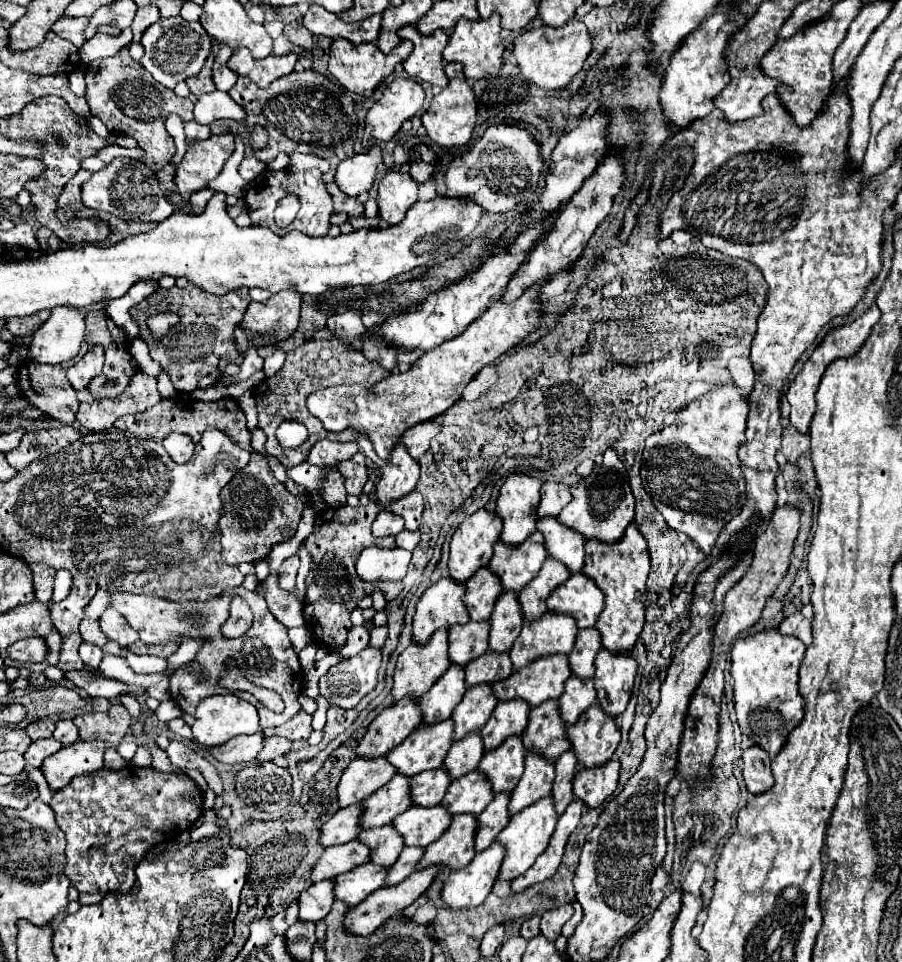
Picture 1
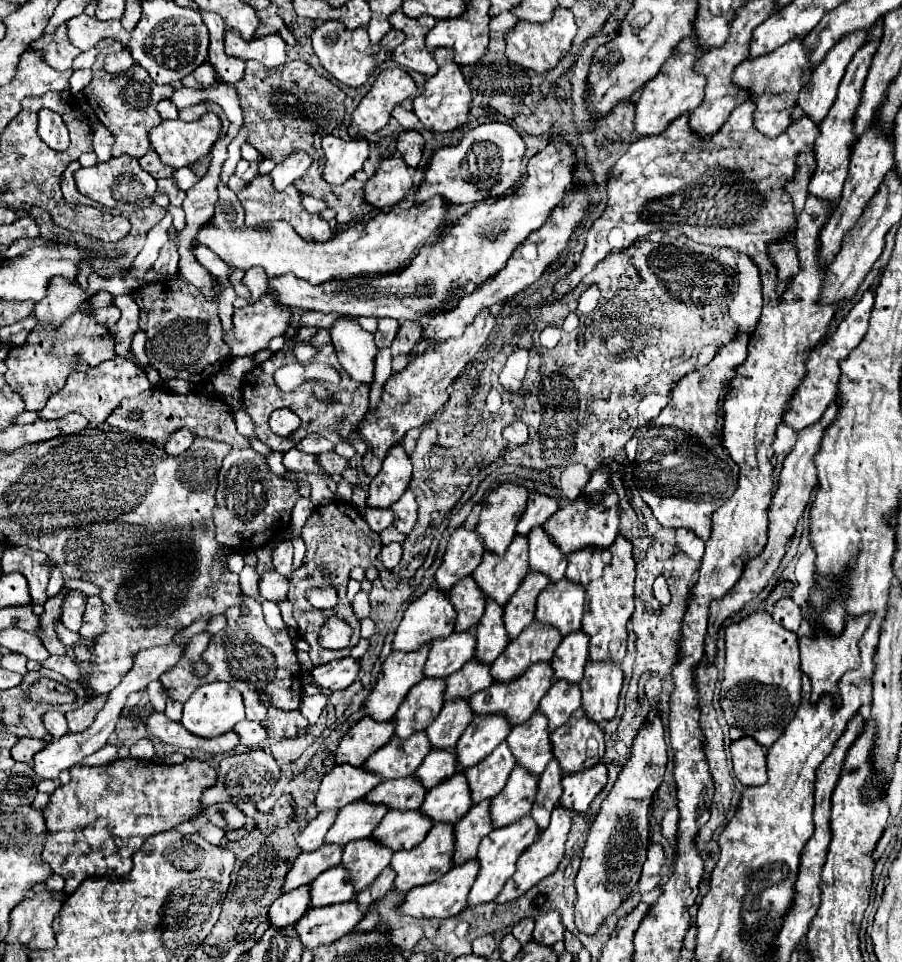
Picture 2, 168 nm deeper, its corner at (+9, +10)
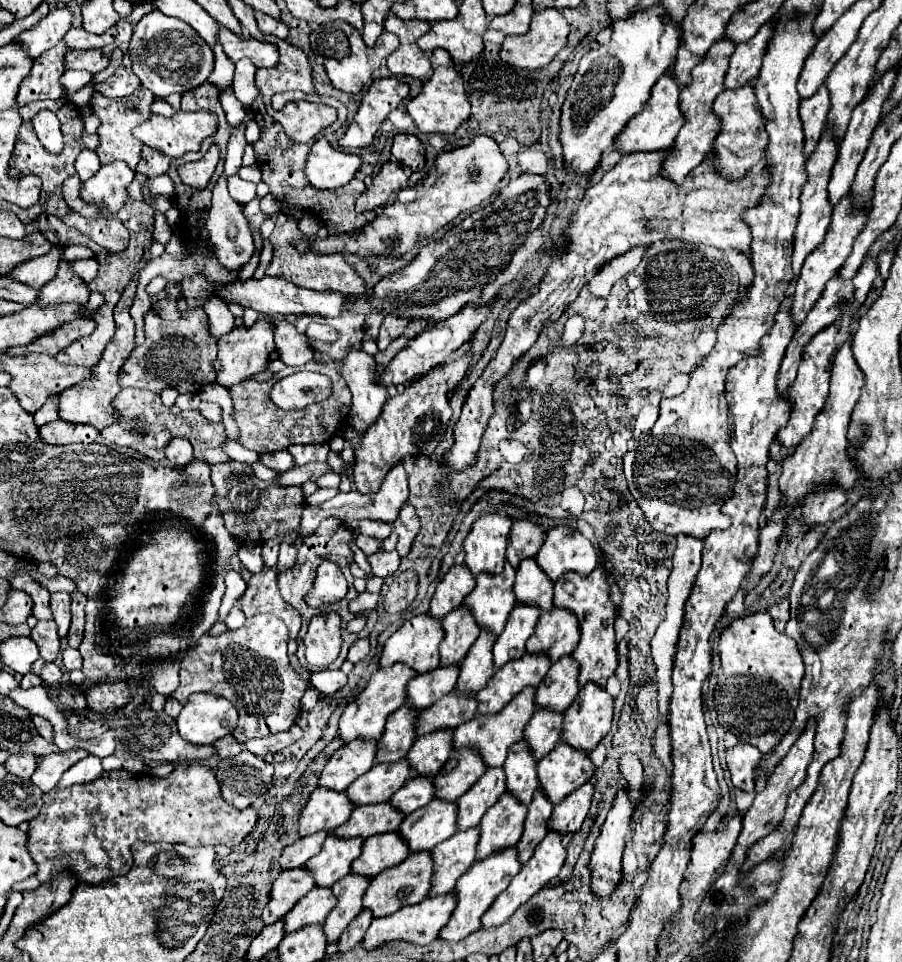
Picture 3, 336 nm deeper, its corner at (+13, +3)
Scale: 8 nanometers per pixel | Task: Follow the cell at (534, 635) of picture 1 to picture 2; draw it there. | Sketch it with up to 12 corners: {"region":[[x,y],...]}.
{"region":[[532,623],[490,667],[496,683],[550,661],[560,635]]}

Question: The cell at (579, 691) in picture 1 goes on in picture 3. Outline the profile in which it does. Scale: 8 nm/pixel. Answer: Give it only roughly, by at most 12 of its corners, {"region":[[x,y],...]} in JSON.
{"region":[[536,710],[524,738],[536,760],[558,744],[564,714]]}

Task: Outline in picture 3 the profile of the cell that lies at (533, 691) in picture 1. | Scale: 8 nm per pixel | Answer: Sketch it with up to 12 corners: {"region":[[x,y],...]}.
{"region":[[526,686],[500,714],[456,726],[454,748],[476,748],[502,766],[536,712]]}

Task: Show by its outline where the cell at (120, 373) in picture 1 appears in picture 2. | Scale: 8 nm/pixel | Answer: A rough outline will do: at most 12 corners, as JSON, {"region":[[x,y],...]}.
{"region":[[90,313],[38,325],[6,357],[6,381],[40,411],[74,371],[116,357]]}

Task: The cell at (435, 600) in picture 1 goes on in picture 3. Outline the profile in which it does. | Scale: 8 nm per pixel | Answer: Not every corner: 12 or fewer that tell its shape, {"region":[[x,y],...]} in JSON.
{"region":[[406,620],[384,644],[380,666],[418,674],[440,664],[440,620]]}

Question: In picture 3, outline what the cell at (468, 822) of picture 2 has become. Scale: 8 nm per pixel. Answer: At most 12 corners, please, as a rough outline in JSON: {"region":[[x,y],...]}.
{"region":[[480,828],[456,832],[434,854],[432,890],[446,894],[474,864]]}

